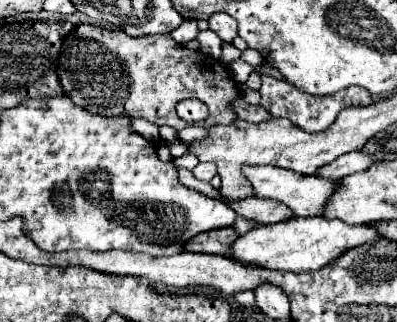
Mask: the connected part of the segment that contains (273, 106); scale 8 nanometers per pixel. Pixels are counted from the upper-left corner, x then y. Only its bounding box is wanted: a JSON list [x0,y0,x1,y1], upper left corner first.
[261,76,373,132]

